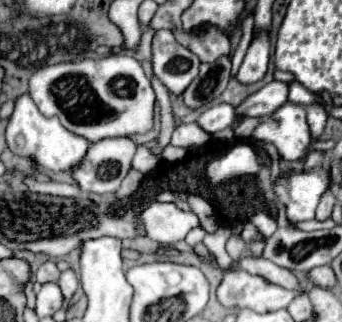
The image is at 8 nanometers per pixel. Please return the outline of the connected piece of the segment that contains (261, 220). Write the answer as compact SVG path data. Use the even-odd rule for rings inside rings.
M255 213L247 221L257 227L257 231L263 235L263 239L269 239L273 235L273 229L277 229L277 221L269 213Z

